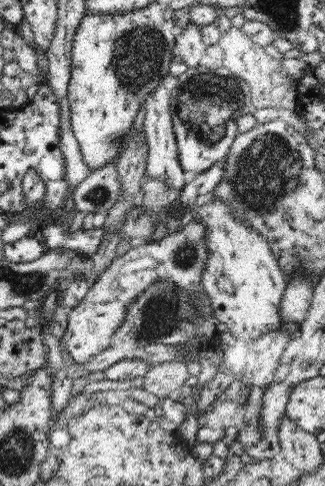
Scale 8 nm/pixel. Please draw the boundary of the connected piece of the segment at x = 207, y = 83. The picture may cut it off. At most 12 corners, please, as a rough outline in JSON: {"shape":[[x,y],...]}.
{"shape":[[212,65],[171,97],[189,177],[226,161],[253,105]]}

